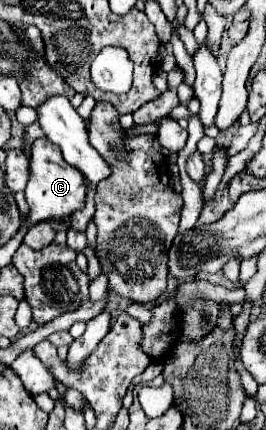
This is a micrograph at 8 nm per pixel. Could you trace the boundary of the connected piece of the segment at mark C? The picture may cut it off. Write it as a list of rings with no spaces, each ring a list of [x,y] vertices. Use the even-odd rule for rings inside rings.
[[[37,138],[33,142],[33,156],[31,156],[31,176],[25,188],[25,200],[29,206],[27,218],[31,222],[43,222],[43,220],[61,220],[71,216],[75,210],[81,210],[85,206],[87,196],[87,182],[81,170],[75,166],[69,166],[65,158],[61,158],[61,148],[53,146],[47,138]]]

